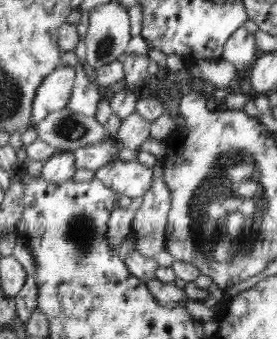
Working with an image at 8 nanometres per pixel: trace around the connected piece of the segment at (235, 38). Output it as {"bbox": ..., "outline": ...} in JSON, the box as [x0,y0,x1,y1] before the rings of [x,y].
{"bbox":[221,26,259,71],"outline":[[[242,26],[224,44],[221,59],[232,63],[236,71],[241,71],[247,69],[259,54],[254,33]]]}

